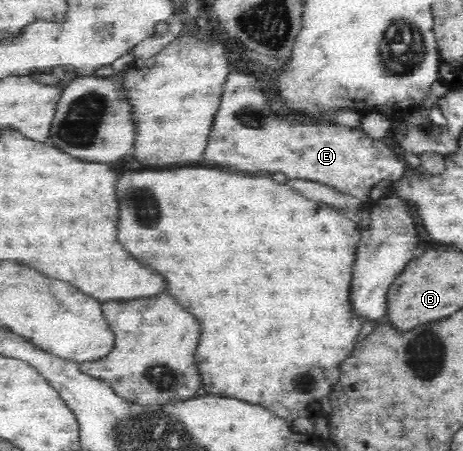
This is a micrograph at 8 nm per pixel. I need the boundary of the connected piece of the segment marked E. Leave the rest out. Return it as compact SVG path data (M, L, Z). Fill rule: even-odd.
M229 73L227 79L225 79L225 85L223 85L223 95L221 95L221 103L219 103L219 109L215 113L215 119L213 119L213 125L211 125L211 131L209 131L209 141L207 141L207 147L203 152L203 163L209 165L209 167L223 167L223 169L233 169L233 171L241 171L241 173L257 173L257 171L271 171L271 173L285 173L286 177L293 177L293 179L308 179L309 181L317 181L319 183L325 183L333 186L335 189L348 193L352 197L362 202L377 201L381 199L385 194L389 192L392 184L399 181L407 171L407 165L399 158L399 154L396 149L388 148L387 144L383 142L383 139L371 139L368 135L365 135L361 129L341 129L341 125L309 125L309 121L293 121L293 119L279 119L277 111L272 110L269 106L269 101L265 101L267 97L261 95L261 91L264 87L257 85L257 81L262 80L253 74L245 75L245 73Z

